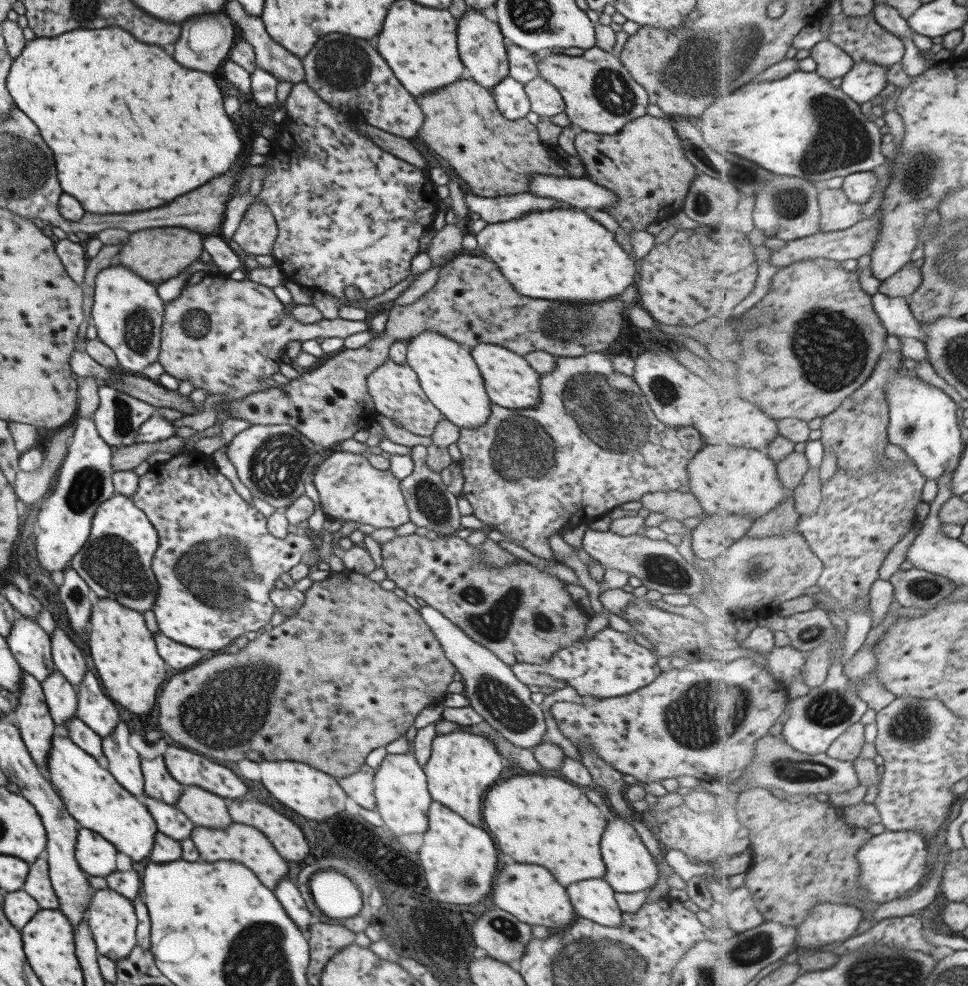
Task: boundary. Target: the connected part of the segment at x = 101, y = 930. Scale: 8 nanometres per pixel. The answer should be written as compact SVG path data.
M97 889L89 898L85 908L85 919L96 951L111 960L121 960L136 945L136 916L132 901L121 893L108 889Z

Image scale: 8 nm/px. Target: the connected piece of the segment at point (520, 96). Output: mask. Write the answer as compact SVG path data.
M507 75L492 87L491 94L496 109L507 120L523 118L530 111L530 103L524 92L524 84Z

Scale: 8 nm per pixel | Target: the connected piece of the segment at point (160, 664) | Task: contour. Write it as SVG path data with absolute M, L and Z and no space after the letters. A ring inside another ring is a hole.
M98 598L92 604L88 618L89 633L87 644L89 645L89 656L93 661L97 677L101 680L103 692L113 701L123 708L133 712L133 714L143 714L150 710L155 704L155 694L159 684L165 680L165 662L157 656L155 652L155 642L151 638L151 632L145 626L142 613L125 608L115 600L108 598Z

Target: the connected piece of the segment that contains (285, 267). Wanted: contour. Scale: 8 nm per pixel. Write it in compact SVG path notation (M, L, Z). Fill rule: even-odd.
M304 81L292 83L291 90L287 99L282 104L283 110L286 112L286 120L279 126L273 140L269 140L272 149L265 154L265 163L257 167L262 168L265 178L259 195L253 201L261 201L271 211L275 219L278 233L272 246L271 256L282 270L282 275L291 286L297 284L310 290L322 291L339 299L346 299L343 295L345 286L355 286L359 292L363 293L363 299L373 298L378 294L383 294L387 288L391 288L394 284L404 279L408 274L411 258L415 256L419 248L419 239L423 231L427 230L432 224L434 216L437 214L437 205L440 199L435 194L433 184L429 180L429 176L423 173L423 170L417 169L415 166L400 160L389 152L381 150L375 146L366 136L359 134L355 129L355 120L339 112L331 109L331 106L319 99L316 92L313 92Z

